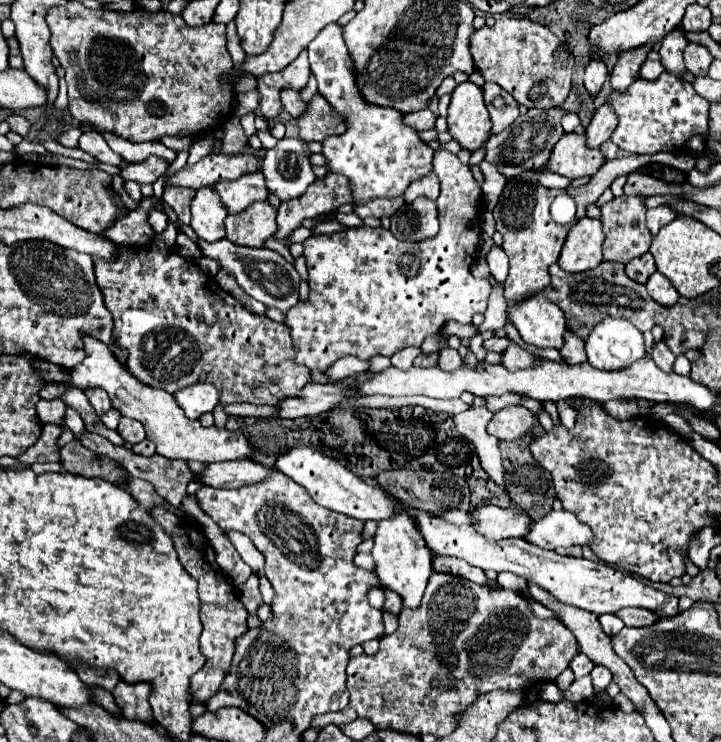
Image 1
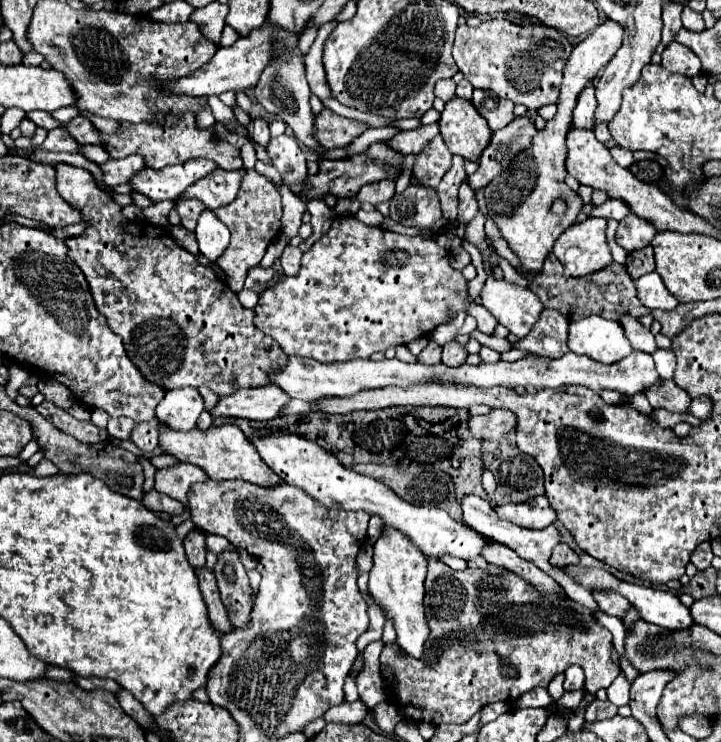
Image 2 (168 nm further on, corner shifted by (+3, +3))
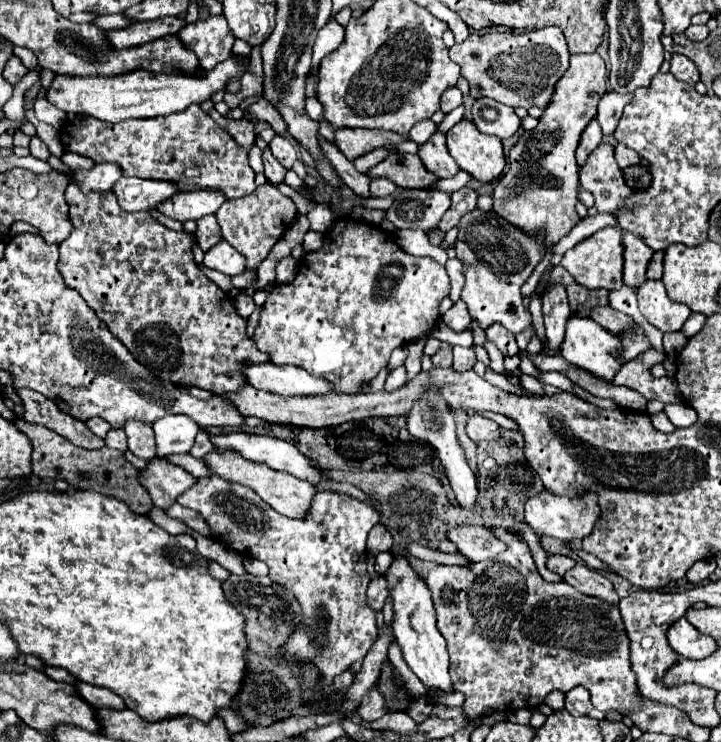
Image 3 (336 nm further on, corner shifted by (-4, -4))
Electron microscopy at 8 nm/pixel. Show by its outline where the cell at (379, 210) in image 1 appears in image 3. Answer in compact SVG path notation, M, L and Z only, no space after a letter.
M377 178L377 180L371 180L371 198L385 198L385 196L391 196L395 192L395 184L387 178Z

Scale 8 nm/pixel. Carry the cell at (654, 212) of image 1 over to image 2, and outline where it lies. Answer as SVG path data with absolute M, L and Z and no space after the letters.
M626 215L616 229L616 243L626 249L626 253L638 251L642 247L648 247L650 241L654 239L656 229L648 225L648 221L640 221L640 217Z

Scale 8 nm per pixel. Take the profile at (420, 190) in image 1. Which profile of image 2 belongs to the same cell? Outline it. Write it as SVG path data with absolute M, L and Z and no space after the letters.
M436 135L424 147L424 151L416 155L412 179L416 179L418 183L424 183L428 187L436 187L440 183L440 179L444 177L444 173L450 169L450 165L452 165L452 153L448 151L444 139L440 135Z

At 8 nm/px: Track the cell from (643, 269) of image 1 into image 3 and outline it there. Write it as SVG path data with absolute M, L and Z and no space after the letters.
M663 250L659 252L653 252L653 258L651 258L651 264L647 266L647 278L651 280L659 280L661 274L663 274Z

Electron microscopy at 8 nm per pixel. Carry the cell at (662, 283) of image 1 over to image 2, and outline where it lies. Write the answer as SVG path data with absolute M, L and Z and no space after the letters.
M656 271L636 279L636 297L650 311L654 309L672 311L678 305L676 297L672 297L672 293L664 289L664 283L660 281L660 275Z

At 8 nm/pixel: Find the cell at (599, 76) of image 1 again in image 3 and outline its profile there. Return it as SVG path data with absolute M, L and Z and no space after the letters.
M597 118L591 120L591 124L587 124L587 128L583 130L583 136L579 140L579 146L577 146L577 162L579 166L585 162L585 158L597 148L597 144L603 142L603 134L601 134L601 126L597 122Z

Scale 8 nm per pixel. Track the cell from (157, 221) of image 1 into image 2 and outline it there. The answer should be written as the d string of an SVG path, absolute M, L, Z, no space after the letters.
M62 127L48 131L48 137L42 143L42 149L48 149L48 151L66 151L66 153L80 153L80 145Z

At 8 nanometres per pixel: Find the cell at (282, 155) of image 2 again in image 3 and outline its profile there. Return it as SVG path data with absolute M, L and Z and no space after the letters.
M275 136L275 138L269 142L269 146L271 146L273 156L275 156L287 170L291 170L293 164L297 162L297 148L295 148L295 144L293 144L289 138L285 138L285 136Z

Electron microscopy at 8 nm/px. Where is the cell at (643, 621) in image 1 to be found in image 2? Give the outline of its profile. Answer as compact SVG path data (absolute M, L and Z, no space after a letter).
M600 589L600 591L592 591L594 601L598 603L598 607L606 613L606 615L616 615L622 617L628 609L630 609L630 601L624 599L620 593L610 591L610 589Z

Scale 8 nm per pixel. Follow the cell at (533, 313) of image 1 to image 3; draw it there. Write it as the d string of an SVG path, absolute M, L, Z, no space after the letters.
M479 208L463 216L457 228L457 258L467 264L465 288L461 292L461 298L465 300L469 314L479 320L481 328L499 322L513 334L527 330L531 326L531 312L523 304L521 286L545 256L545 248L539 238L529 238L519 228L497 216L493 210L483 212Z

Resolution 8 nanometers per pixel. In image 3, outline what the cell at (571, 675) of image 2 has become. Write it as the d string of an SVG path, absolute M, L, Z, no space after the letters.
M575 686L573 690L567 692L565 708L567 708L573 716L587 716L587 714L593 710L589 692L587 692L583 686Z

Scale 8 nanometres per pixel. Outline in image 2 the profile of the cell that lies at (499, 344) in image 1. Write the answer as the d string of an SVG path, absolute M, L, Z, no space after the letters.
M546 307L540 313L540 319L536 321L528 337L514 343L514 347L542 355L542 357L558 359L564 353L568 353L566 329L568 329L568 319L560 311Z

